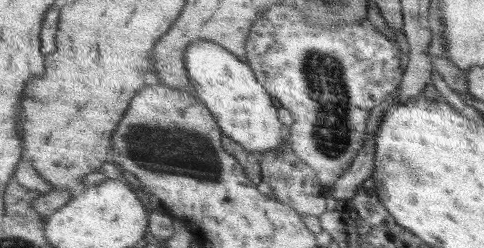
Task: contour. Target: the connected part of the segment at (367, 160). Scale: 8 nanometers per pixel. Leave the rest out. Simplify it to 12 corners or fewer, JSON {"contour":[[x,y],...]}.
{"contour":[[375,134],[332,186],[334,200],[352,199],[373,176]]}

